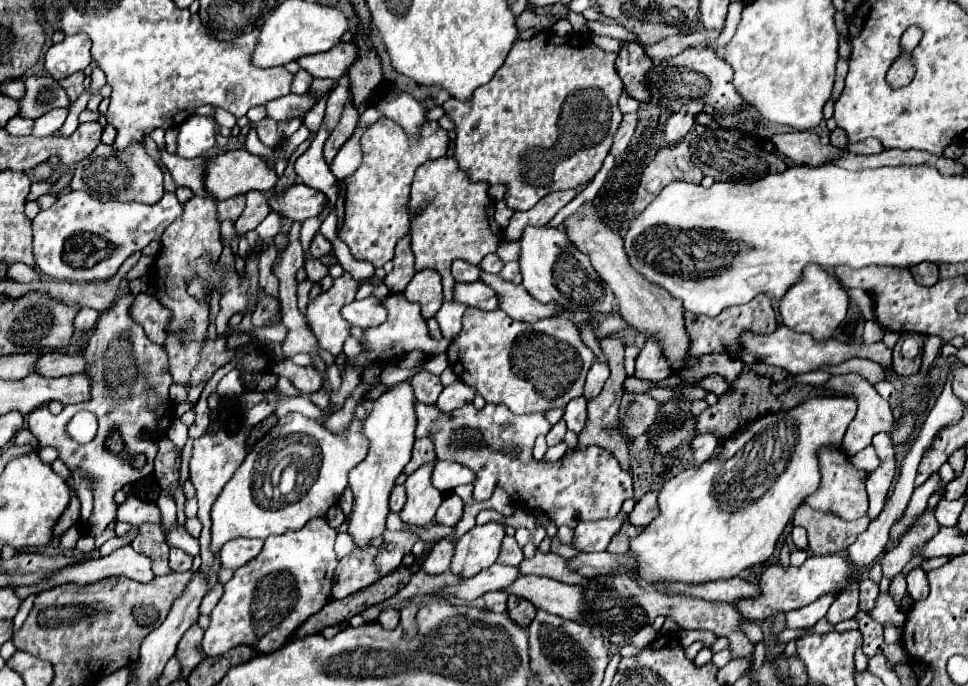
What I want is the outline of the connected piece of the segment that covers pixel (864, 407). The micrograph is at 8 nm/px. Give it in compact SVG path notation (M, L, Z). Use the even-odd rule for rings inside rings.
M926 336L926 340L924 340L924 354L922 354L922 366L920 366L920 374L924 376L924 386L922 386L922 392L920 392L920 400L918 400L918 406L912 408L912 410L908 412L908 416L906 416L900 424L898 424L898 420L892 416L890 404L888 404L888 402L876 392L876 388L874 388L870 382L866 382L862 376L856 376L856 374L830 376L830 380L826 380L826 382L822 384L824 390L832 390L832 392L838 392L838 394L844 394L844 396L852 396L852 398L858 402L858 416L852 420L852 424L848 426L848 432L846 432L846 436L844 436L844 440L842 440L842 450L844 450L848 456L854 456L856 452L860 452L860 450L864 450L866 446L870 446L872 436L878 434L878 432L888 432L898 448L904 448L904 446L912 440L912 436L914 436L914 432L916 432L918 414L920 414L922 410L926 410L930 398L934 396L934 386L932 386L932 382L930 382L930 378L928 378L928 372L930 372L930 364L934 362L934 358L936 358L938 352L940 352L940 346L942 346L942 340L940 340L938 336Z

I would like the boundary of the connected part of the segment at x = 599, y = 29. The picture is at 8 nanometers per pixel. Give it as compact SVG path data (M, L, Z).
M602 18L602 20L596 20L596 22L588 22L588 28L594 32L594 34L608 34L612 38L618 38L618 40L638 40L632 32L628 32L626 28L622 28L616 20L612 18Z

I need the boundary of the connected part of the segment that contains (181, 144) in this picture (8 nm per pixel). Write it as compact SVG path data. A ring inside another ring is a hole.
M190 116L180 126L176 156L192 160L208 152L212 146L216 146L214 124L216 120L212 116Z

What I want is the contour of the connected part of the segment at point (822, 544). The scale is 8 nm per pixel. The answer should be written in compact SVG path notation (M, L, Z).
M806 504L796 510L792 522L794 526L808 530L808 550L816 556L844 552L870 524L868 516L854 522L844 522L834 514L818 512Z

